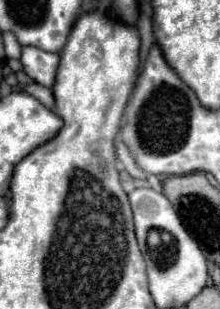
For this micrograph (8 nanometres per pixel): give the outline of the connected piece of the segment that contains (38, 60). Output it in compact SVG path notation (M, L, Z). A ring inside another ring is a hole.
M24 46L22 56L20 56L22 68L28 74L28 78L32 78L34 82L48 86L48 88L54 84L58 60L60 60L58 54L40 50L36 46Z

